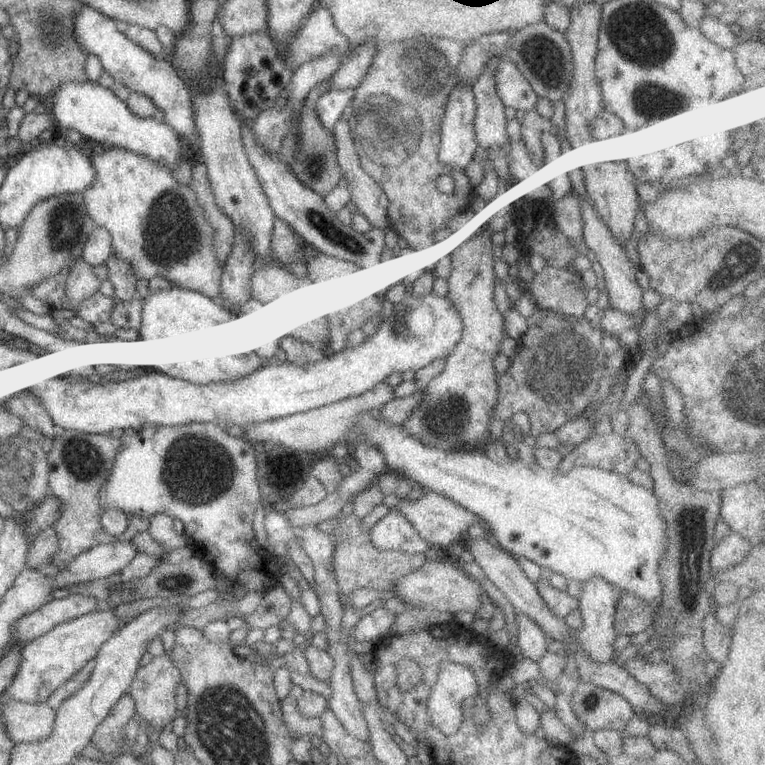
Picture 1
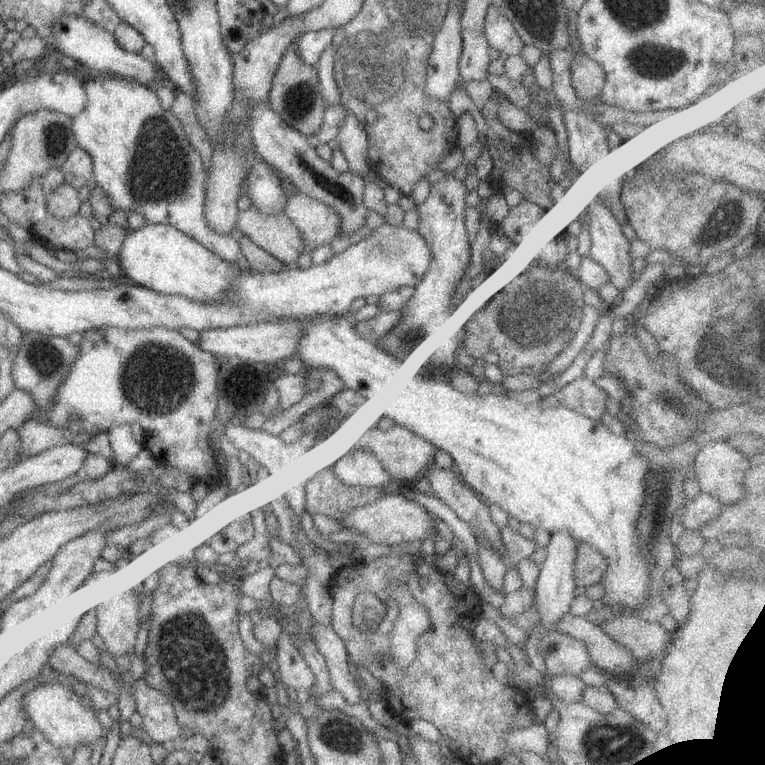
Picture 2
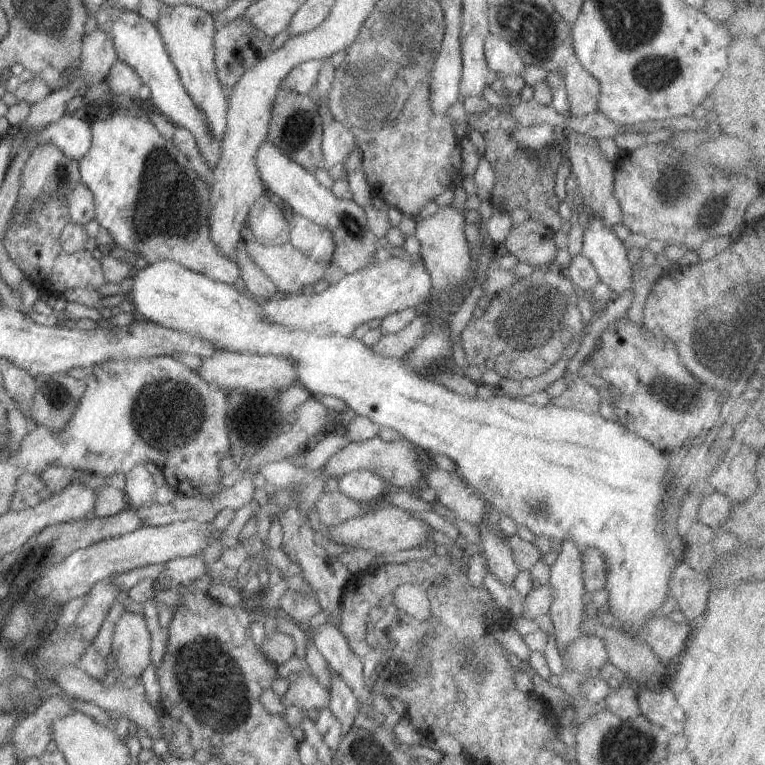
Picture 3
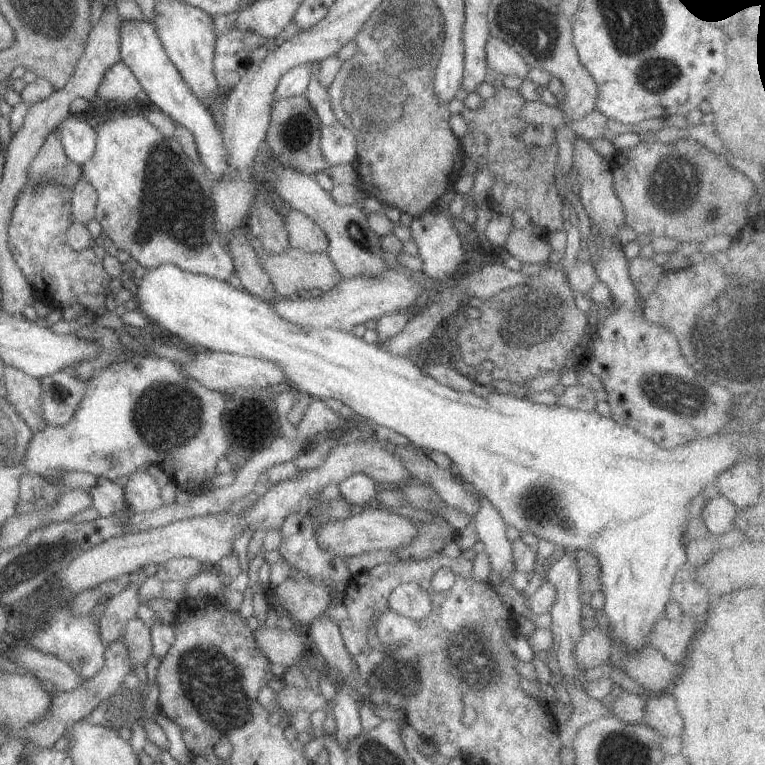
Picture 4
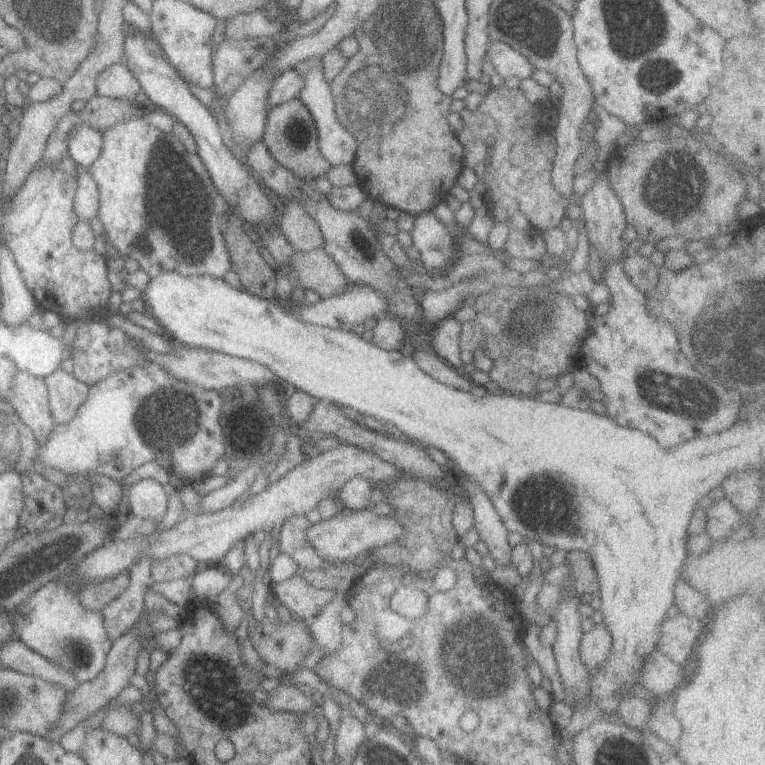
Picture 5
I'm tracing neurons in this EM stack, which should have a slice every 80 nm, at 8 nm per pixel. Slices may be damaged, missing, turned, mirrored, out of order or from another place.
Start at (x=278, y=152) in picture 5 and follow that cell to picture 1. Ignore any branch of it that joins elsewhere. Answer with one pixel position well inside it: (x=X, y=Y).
(x=315, y=167)

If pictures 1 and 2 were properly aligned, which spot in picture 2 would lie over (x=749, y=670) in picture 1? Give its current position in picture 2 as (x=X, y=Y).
(x=710, y=626)

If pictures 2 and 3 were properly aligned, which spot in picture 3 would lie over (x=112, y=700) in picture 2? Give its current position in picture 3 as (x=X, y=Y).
(x=128, y=721)

